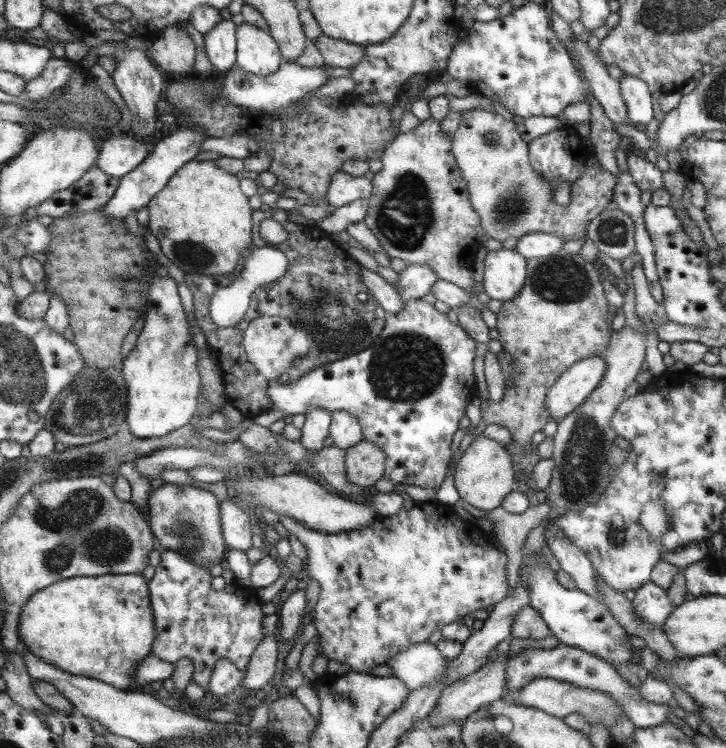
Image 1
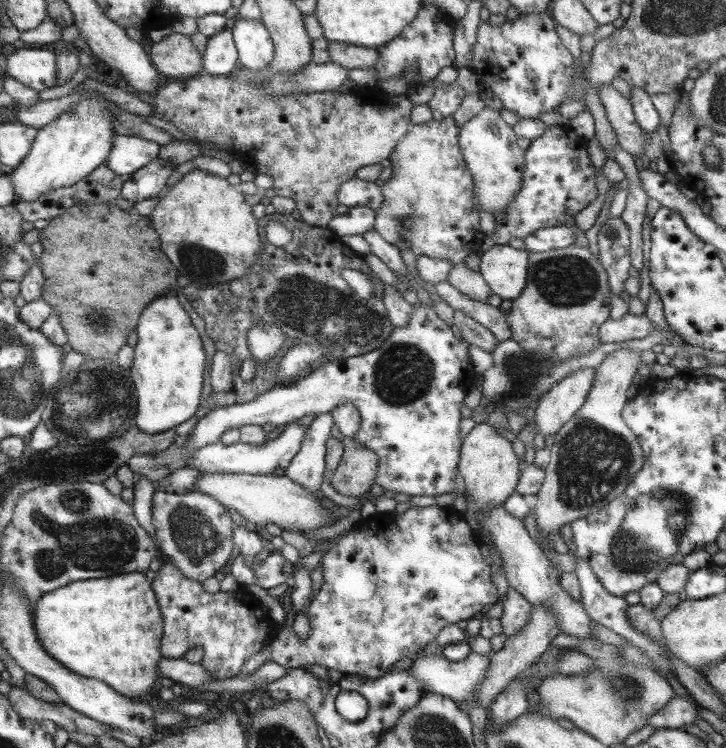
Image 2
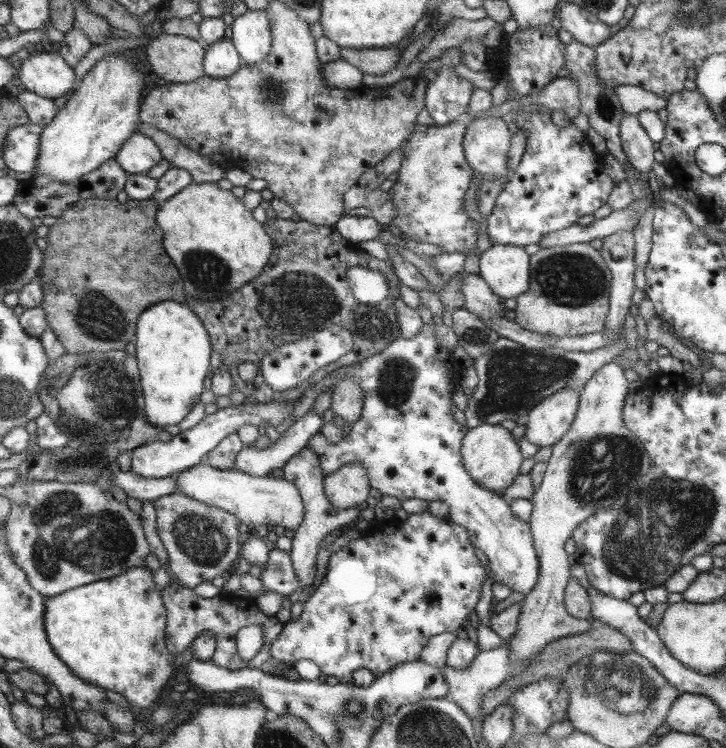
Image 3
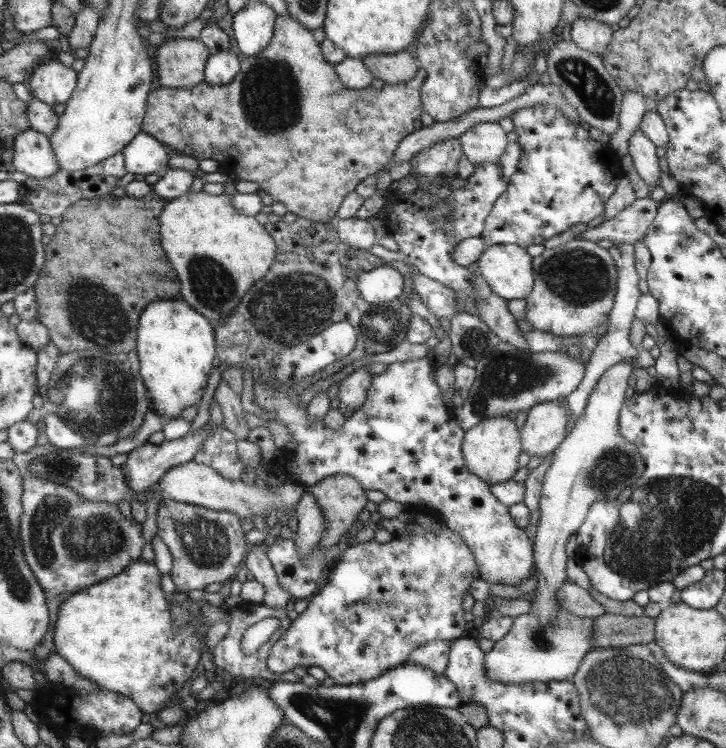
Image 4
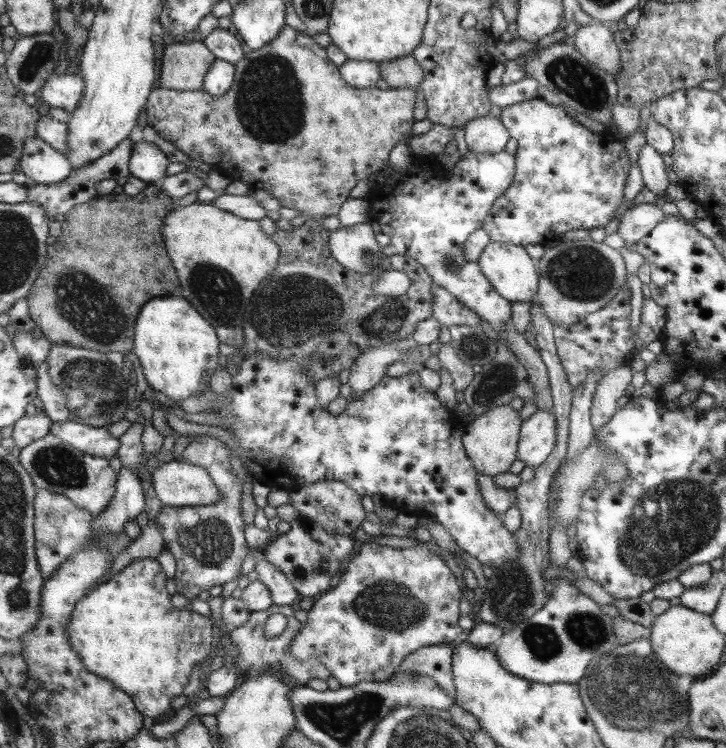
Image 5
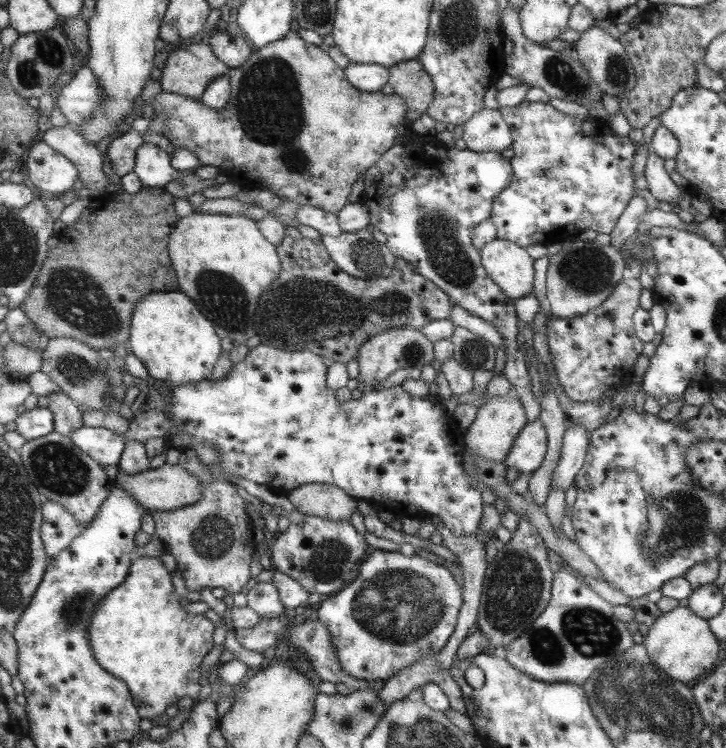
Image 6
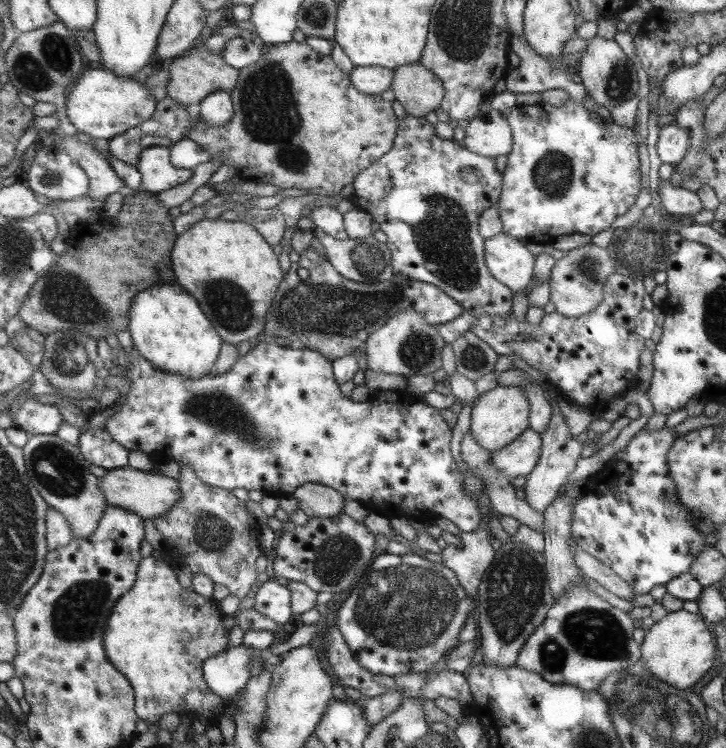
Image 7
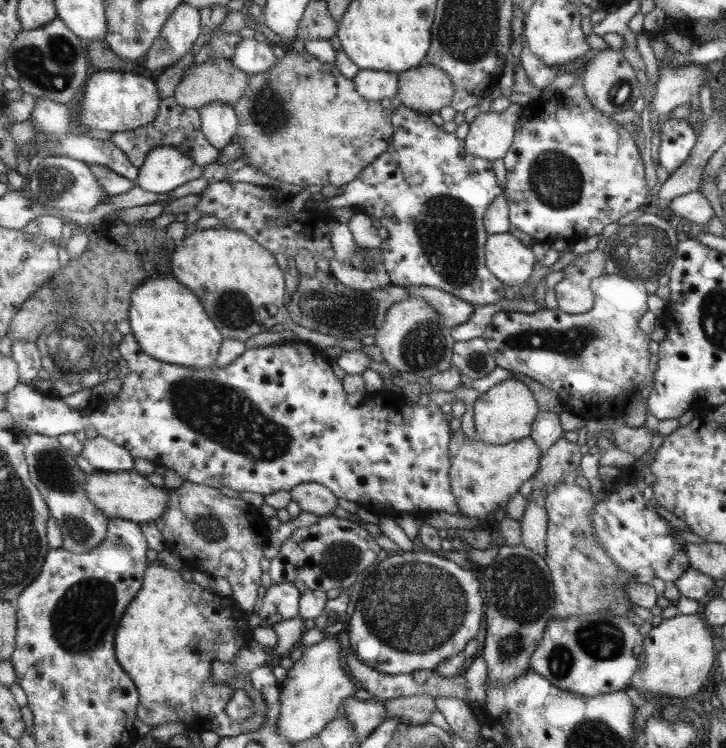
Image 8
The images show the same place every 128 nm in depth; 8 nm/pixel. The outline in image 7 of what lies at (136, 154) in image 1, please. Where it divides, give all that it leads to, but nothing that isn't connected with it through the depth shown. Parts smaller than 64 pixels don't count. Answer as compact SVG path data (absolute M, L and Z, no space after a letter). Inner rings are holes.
M150 146L141 150L134 166L140 174L139 190L163 192L185 182L192 175L192 169L173 168L169 155L169 149L163 146Z

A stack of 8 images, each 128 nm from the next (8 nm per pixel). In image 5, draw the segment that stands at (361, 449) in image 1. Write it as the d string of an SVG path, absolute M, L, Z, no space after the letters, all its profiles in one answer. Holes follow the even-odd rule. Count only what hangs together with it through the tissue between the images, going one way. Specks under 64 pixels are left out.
M325 479L316 483L292 487L289 489L288 495L291 499L292 508L299 515L316 521L320 528L328 532L329 536L354 533L361 522L364 522L365 512L361 507L361 497L344 482Z

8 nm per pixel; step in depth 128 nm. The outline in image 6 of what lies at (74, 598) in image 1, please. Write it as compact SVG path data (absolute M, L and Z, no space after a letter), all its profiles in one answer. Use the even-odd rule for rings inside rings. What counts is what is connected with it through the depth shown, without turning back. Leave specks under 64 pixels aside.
M137 557L132 560L124 582L117 584L108 595L105 595L92 612L91 624L87 637L97 663L112 673L117 679L124 681L132 700L137 700L137 708L141 708L140 718L149 721L154 716L164 714L165 708L177 702L183 696L196 699L199 692L199 664L203 656L211 650L211 632L213 624L204 614L185 614L179 606L171 588L169 571L159 562L160 557Z

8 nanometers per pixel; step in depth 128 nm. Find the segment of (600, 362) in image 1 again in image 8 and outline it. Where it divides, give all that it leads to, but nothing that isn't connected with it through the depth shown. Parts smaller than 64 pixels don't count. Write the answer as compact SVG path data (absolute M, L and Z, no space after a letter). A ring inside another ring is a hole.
M461 428L455 431L449 444L451 470L448 476L451 478L452 493L456 497L460 514L478 518L485 523L489 512L506 504L522 482L531 480L539 468L540 456L539 446L529 435L525 439L503 445L491 445L479 439L469 441Z

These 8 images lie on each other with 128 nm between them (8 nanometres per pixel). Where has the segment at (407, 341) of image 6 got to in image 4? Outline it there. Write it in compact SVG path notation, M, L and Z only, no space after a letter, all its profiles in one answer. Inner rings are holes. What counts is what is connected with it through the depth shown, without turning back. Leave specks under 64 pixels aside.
M364 366L351 372L339 383L339 393L336 396L341 406L347 410L346 415L356 411L365 402L369 387L372 386L372 376Z

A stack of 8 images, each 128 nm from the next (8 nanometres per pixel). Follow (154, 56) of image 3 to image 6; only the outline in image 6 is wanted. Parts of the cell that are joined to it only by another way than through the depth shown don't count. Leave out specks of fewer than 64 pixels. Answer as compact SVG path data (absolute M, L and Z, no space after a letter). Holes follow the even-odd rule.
M203 40L187 42L186 44L175 46L167 56L162 69L161 78L158 81L161 90L168 93L177 93L181 96L197 99L204 92L204 88L213 79L229 72L228 65L222 62L209 44Z

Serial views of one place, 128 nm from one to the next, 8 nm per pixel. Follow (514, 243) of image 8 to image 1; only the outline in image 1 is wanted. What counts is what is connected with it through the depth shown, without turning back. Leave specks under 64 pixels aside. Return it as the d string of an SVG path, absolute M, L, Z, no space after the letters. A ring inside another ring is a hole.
M503 247L489 251L484 257L482 292L491 300L515 299L524 286L525 257Z

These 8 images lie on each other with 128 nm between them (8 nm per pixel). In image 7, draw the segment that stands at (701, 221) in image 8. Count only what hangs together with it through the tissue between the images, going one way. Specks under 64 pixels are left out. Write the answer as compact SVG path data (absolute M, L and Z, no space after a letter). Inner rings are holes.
M659 178L657 188L660 204L664 206L669 215L679 217L680 215L693 215L702 209L701 202L693 191L688 191L679 186L673 186L667 179Z

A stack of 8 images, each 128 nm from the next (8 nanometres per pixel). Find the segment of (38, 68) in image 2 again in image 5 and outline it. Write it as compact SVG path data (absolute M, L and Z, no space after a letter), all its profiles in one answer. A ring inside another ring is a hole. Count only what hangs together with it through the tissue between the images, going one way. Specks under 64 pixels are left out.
M53 72L45 79L42 100L50 108L63 109L69 116L78 108L78 102L84 87L80 73Z

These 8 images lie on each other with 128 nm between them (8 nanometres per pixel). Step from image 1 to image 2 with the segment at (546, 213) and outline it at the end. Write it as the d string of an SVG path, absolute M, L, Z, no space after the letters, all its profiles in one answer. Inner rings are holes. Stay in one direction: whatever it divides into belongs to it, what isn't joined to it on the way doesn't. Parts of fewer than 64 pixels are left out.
M487 105L459 128L458 139L462 157L475 181L473 194L477 197L477 204L495 218L520 192L526 168L524 150L519 147L515 133L501 120L500 114L489 110Z

